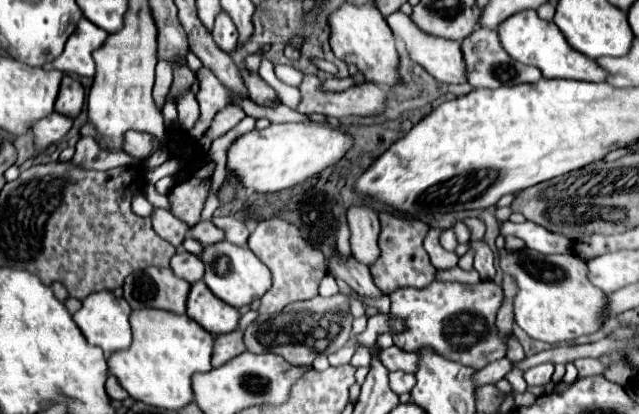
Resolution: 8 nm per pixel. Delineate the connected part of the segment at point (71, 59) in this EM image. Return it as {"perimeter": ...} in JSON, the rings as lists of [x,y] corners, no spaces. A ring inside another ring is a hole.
{"perimeter":[[[81,17],[75,33],[67,39],[63,53],[51,61],[45,63],[43,69],[57,69],[63,73],[75,73],[81,77],[93,77],[95,67],[93,67],[93,57],[91,53],[103,45],[103,41],[107,39],[107,31],[103,31],[101,27],[93,25],[89,19]]]}

